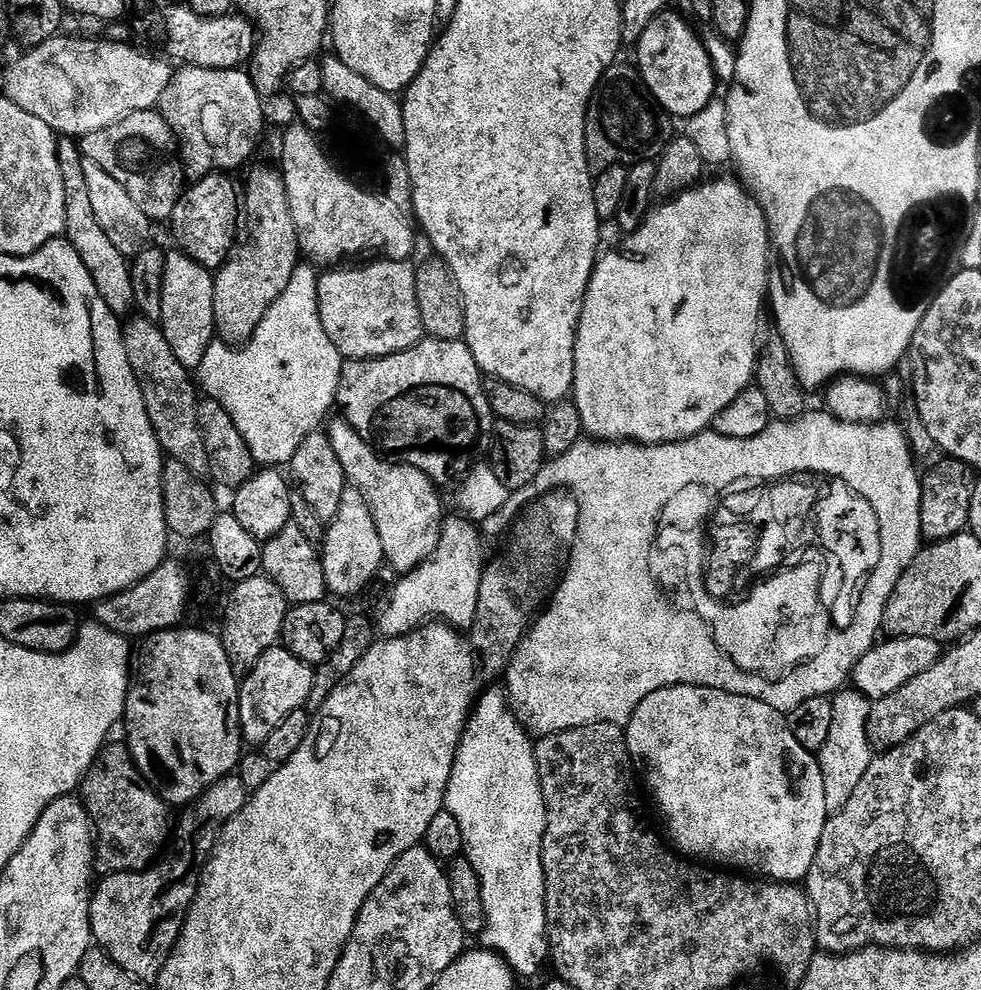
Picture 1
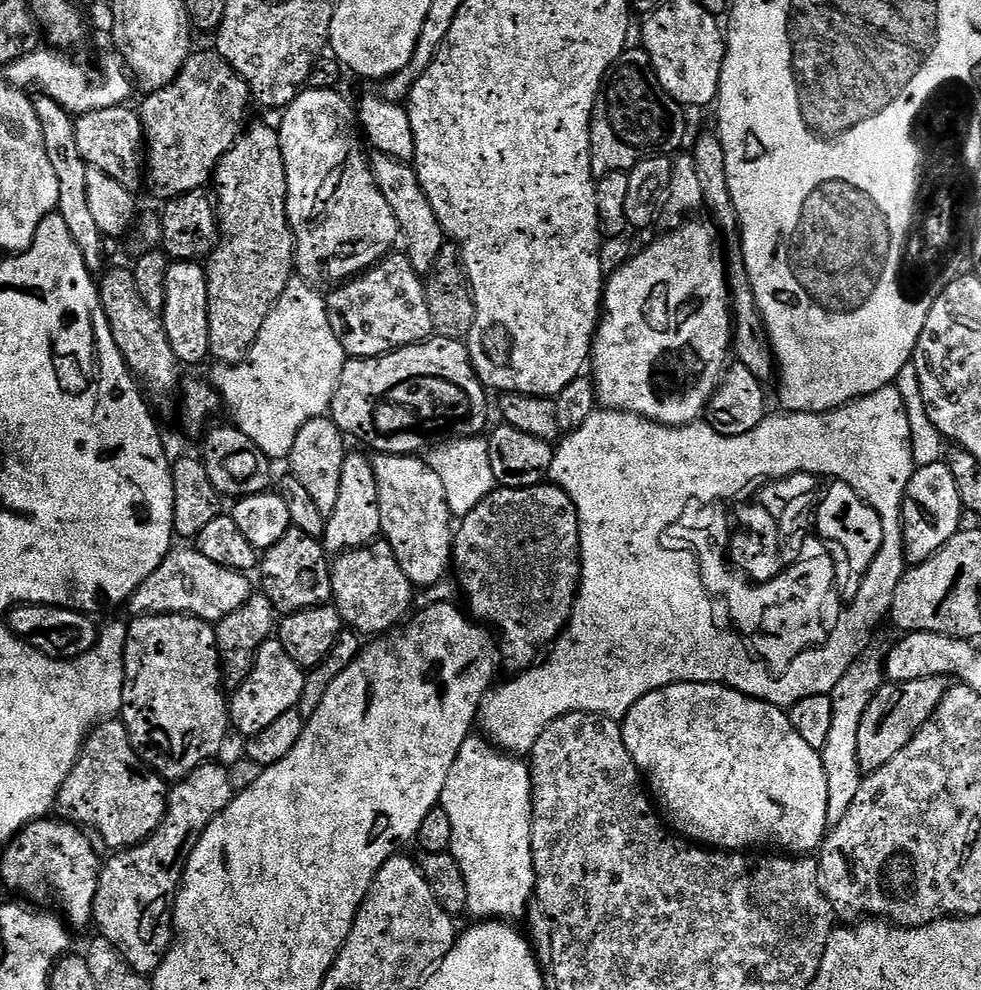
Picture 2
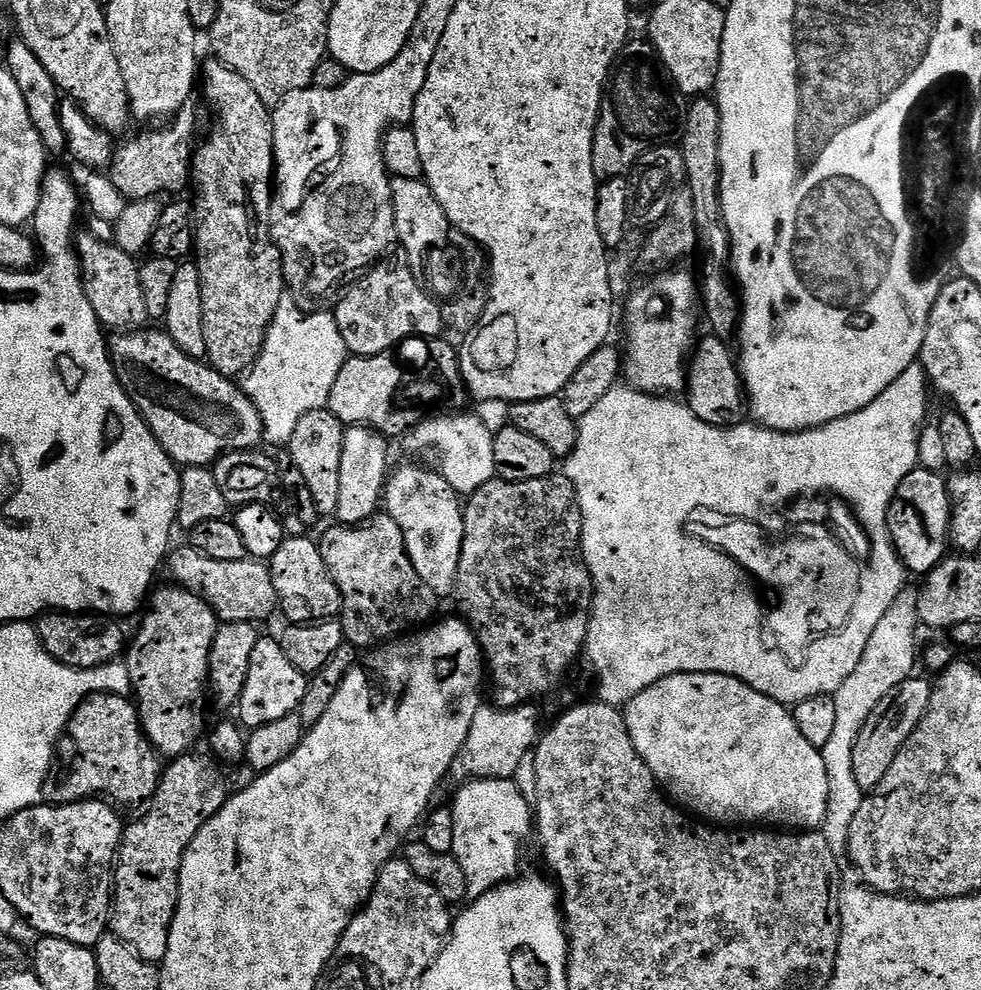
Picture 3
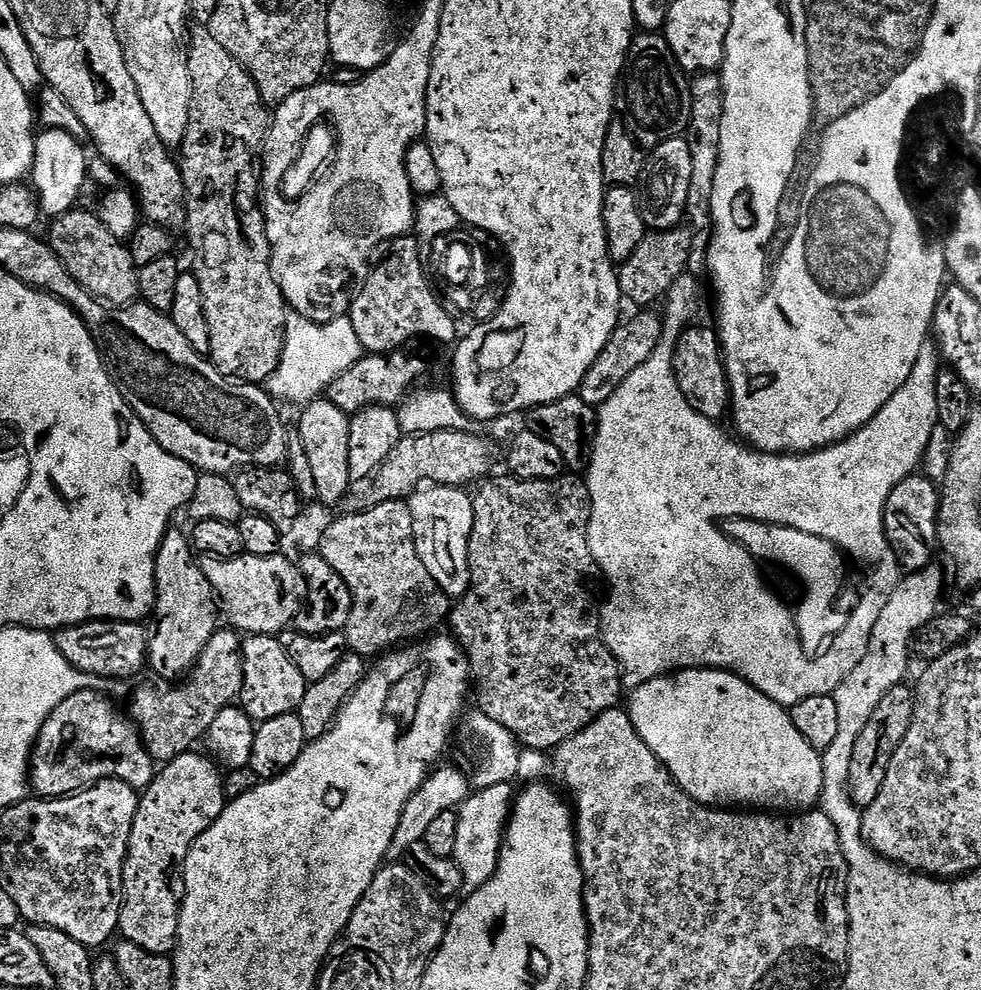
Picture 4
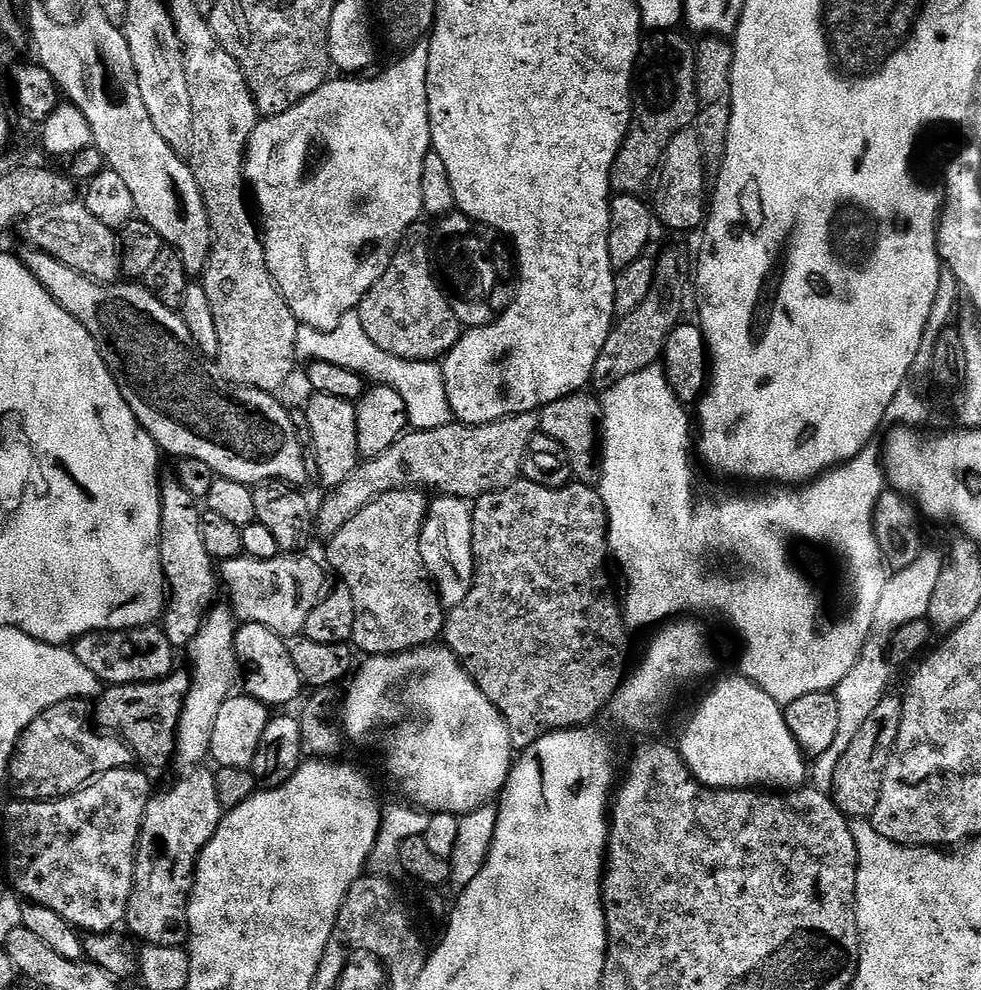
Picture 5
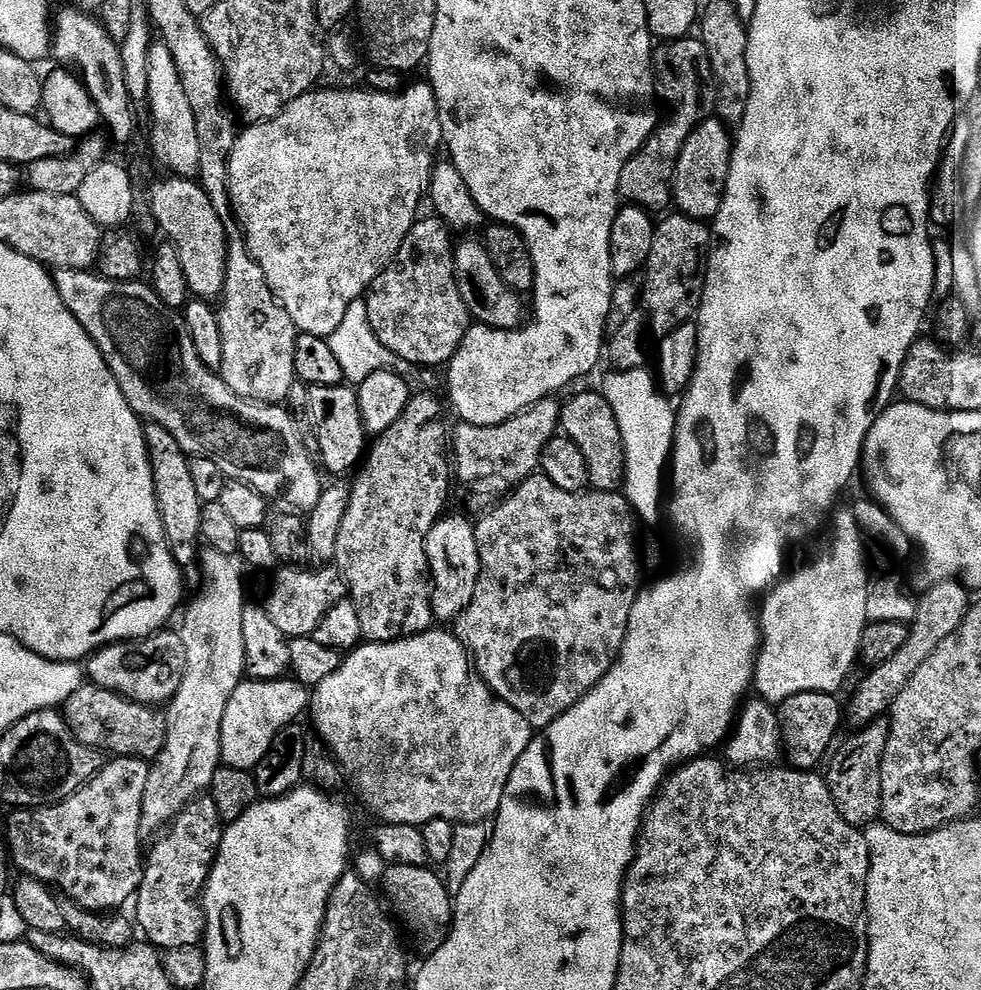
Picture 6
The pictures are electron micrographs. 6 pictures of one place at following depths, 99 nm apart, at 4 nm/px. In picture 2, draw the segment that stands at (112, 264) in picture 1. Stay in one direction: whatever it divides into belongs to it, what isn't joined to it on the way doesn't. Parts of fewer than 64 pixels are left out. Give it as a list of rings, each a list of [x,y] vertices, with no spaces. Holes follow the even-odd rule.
[[[37,95],[32,100],[34,110],[38,114],[38,126],[42,126],[42,142],[46,142],[46,154],[50,158],[50,166],[58,177],[58,202],[56,212],[65,220],[70,230],[70,238],[77,244],[80,258],[94,274],[105,271],[104,244],[106,237],[98,230],[98,221],[90,215],[90,194],[86,191],[86,174],[88,164],[78,151],[78,134],[76,121],[72,113],[58,106],[54,98]]]

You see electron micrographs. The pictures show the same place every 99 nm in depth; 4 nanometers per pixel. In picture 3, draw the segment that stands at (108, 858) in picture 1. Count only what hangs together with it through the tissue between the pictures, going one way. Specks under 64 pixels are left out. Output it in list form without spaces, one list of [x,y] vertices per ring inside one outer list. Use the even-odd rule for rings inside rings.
[[[99,692],[87,696],[68,720],[68,726],[56,750],[48,782],[44,785],[43,803],[77,804],[80,800],[103,798],[121,809],[140,807],[143,809],[155,797],[161,775],[161,757],[152,747],[144,728],[140,725],[140,714],[136,710],[135,703],[128,696]]]

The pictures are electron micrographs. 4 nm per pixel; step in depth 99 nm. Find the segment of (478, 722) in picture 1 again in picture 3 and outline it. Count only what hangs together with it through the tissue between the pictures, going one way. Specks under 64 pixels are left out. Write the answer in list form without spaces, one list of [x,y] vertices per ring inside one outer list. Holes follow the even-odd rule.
[[[515,779],[469,780],[461,783],[456,801],[450,804],[454,818],[454,846],[451,855],[456,857],[462,874],[466,874],[469,897],[486,895],[500,884],[517,879],[520,868],[520,851],[524,839],[534,828],[534,808],[520,793]]]

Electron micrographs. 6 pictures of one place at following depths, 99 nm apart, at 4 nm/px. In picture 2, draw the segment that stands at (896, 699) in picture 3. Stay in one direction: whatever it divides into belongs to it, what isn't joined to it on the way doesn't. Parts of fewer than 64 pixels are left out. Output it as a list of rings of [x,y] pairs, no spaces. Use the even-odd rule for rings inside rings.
[[[942,676],[914,678],[914,682],[885,683],[876,692],[866,714],[862,714],[862,726],[858,726],[858,766],[861,773],[882,770],[890,758],[898,755],[898,750],[905,748],[918,734],[918,730],[926,726],[949,687],[949,681]]]

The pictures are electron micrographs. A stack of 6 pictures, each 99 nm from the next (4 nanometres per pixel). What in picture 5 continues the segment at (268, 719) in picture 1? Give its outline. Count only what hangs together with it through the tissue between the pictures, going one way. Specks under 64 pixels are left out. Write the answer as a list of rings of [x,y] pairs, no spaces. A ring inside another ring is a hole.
[[[244,622],[236,629],[234,646],[238,668],[242,673],[242,688],[244,684],[243,691],[247,695],[272,710],[283,709],[280,708],[283,704],[292,704],[296,699],[301,699],[302,681],[294,661],[290,659],[288,641],[285,637],[274,634],[274,630],[266,626]]]

